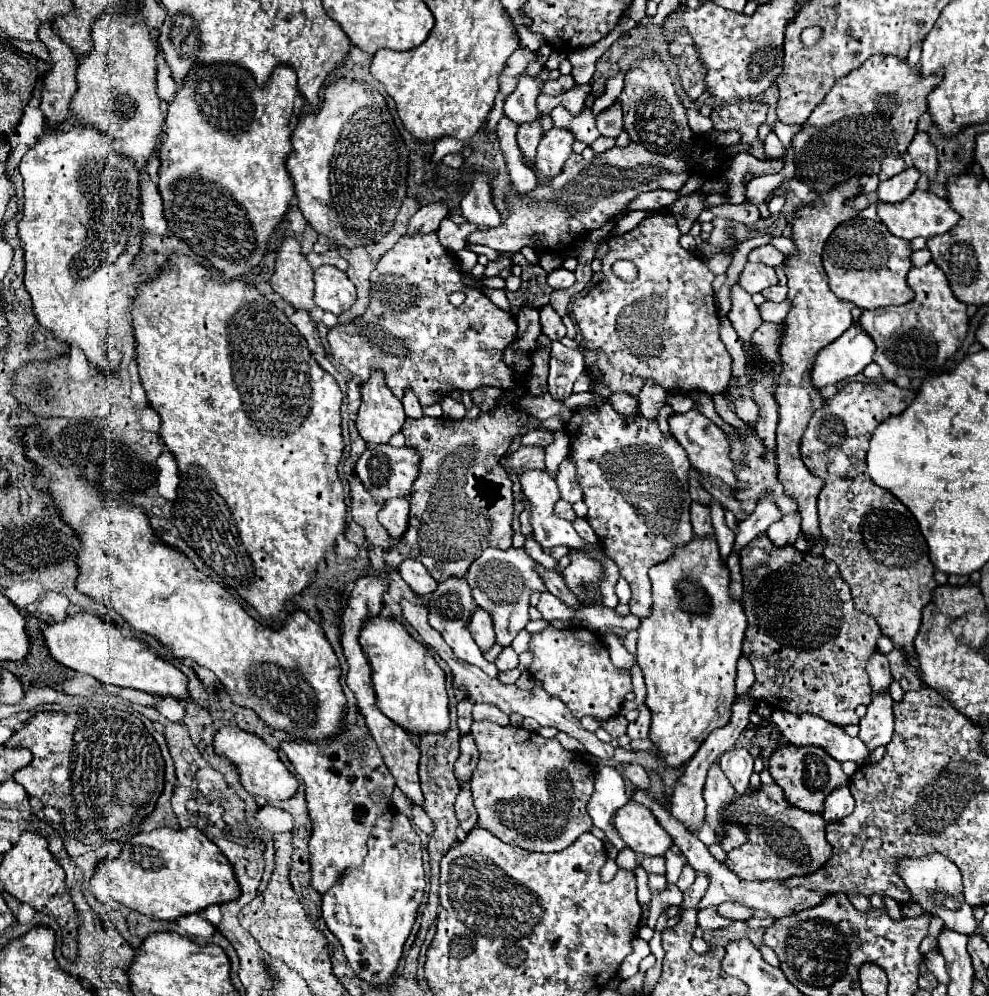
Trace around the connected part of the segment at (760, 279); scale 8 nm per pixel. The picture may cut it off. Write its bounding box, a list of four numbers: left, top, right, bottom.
[740,262,778,294]

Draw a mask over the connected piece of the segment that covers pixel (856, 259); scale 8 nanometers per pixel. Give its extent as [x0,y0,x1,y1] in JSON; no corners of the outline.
[822,216,914,310]

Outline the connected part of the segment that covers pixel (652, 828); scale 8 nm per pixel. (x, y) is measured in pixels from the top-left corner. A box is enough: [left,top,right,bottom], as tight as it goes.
[614,802,672,856]

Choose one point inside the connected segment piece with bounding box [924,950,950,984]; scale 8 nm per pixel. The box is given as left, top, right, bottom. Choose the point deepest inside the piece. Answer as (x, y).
(934, 962)

